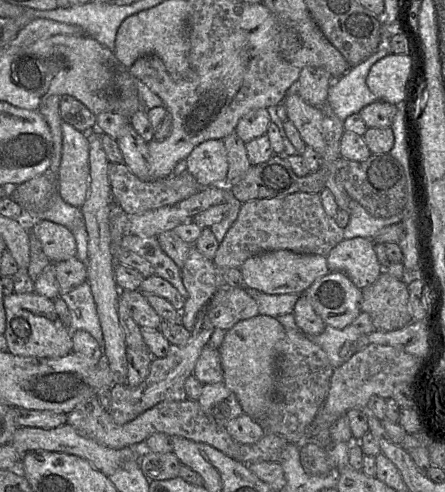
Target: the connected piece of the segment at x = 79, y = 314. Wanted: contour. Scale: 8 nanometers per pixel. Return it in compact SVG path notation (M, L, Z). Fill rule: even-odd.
M88 281L61 295L61 298L66 303L71 315L69 330L72 333L78 330L90 333L99 343L102 351L102 356L97 365L102 368L109 368L100 319Z

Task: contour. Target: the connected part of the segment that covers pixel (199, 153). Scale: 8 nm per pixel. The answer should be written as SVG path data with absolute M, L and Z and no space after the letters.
M210 139L197 145L186 157L186 170L201 187L224 184L228 158L223 140Z

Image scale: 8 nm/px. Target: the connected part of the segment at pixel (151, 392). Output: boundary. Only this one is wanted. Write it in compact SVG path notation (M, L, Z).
M206 308L201 310L187 344L184 346L171 344L166 357L153 358L147 378L141 384L135 387L127 384L114 384L109 389L111 404L108 411L114 422L120 425L126 424L163 401L183 401L188 399L185 391L185 381L189 376L194 375L196 362L214 329Z

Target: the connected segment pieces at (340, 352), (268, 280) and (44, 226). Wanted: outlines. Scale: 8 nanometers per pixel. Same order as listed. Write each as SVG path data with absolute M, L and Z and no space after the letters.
M326 325L322 333L308 337L325 351L330 364L335 369L347 362L357 352L357 341L361 336L352 325L348 325L344 329Z
M286 249L263 252L249 257L239 269L248 288L273 295L301 295L314 281L330 272L326 256L301 254Z
M39 220L25 222L28 229L40 241L45 255L52 263L76 257L77 245L75 237L67 227L48 221Z

